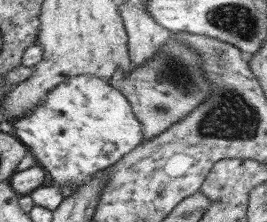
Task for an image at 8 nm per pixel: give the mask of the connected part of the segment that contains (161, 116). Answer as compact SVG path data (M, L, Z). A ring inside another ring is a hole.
M169 39L151 60L141 66L131 67L127 76L123 76L119 70L113 72L109 84L130 103L133 115L139 120L141 136L145 142L165 132L172 123L179 121L198 103L208 98L210 85L204 78L196 53L179 40Z

